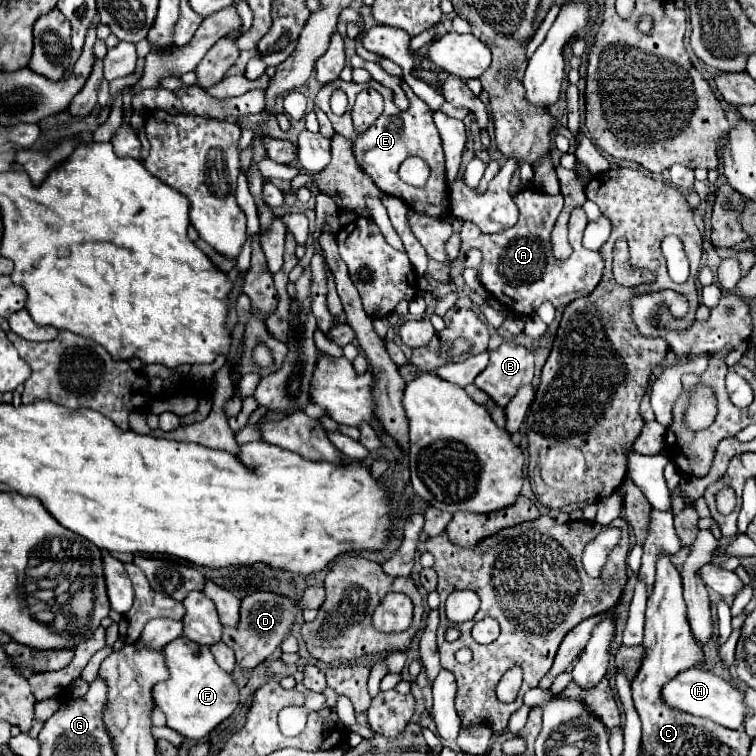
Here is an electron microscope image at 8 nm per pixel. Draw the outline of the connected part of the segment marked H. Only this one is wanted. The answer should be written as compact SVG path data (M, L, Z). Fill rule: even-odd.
M692 669L692 671L680 671L674 679L662 687L662 701L668 707L674 707L678 711L686 711L696 717L706 717L712 719L714 723L728 727L728 729L738 729L744 723L744 715L750 713L750 709L744 707L742 703L742 691L732 687L728 681L722 677L716 677L712 671L706 669Z

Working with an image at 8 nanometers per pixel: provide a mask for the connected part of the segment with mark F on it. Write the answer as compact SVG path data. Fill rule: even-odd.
M176 637L164 645L162 655L170 671L170 679L154 685L154 705L164 711L166 725L170 729L188 739L200 741L236 709L240 699L238 685L216 665L208 647L190 643L186 637Z

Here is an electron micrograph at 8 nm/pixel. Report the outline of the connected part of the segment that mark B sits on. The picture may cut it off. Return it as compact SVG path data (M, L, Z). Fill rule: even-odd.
M502 343L496 351L490 351L490 365L474 379L474 385L486 391L500 407L518 393L520 387L534 377L534 357L518 343Z

